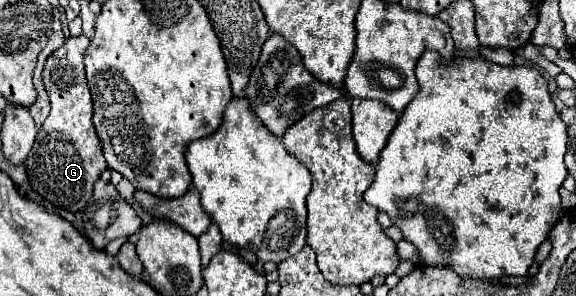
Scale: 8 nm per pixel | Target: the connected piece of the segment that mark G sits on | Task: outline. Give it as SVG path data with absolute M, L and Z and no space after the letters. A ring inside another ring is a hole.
M85 35L67 37L65 43L49 55L43 69L43 83L51 99L51 111L39 129L29 157L25 159L27 179L33 191L45 201L51 201L51 205L71 213L77 213L87 205L95 181L105 169L109 169L91 121L93 103L83 65L83 53L87 47L89 39Z

